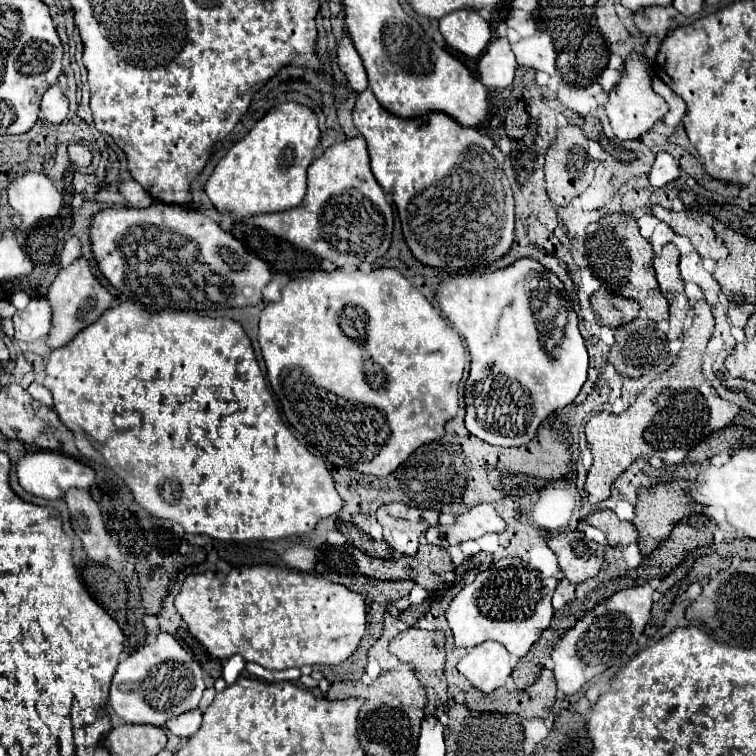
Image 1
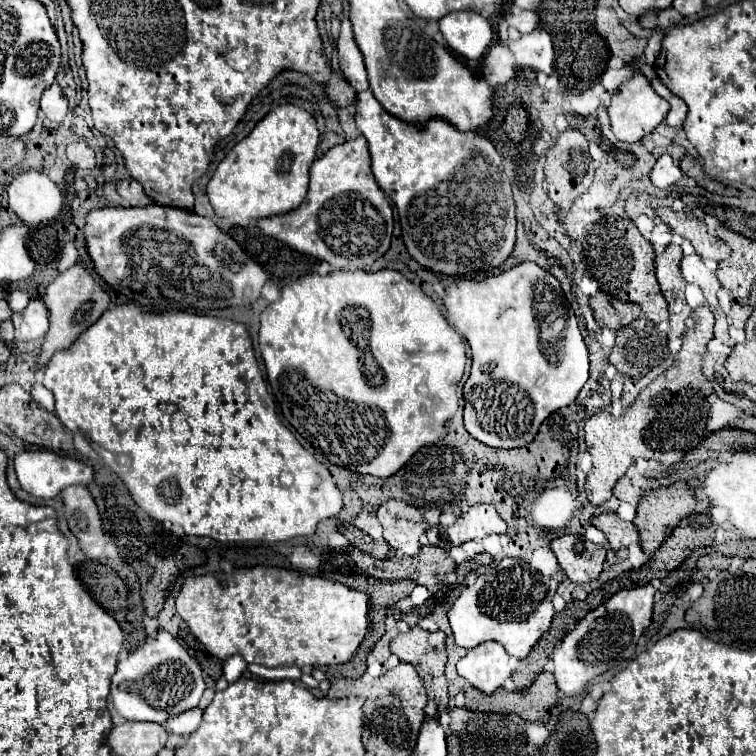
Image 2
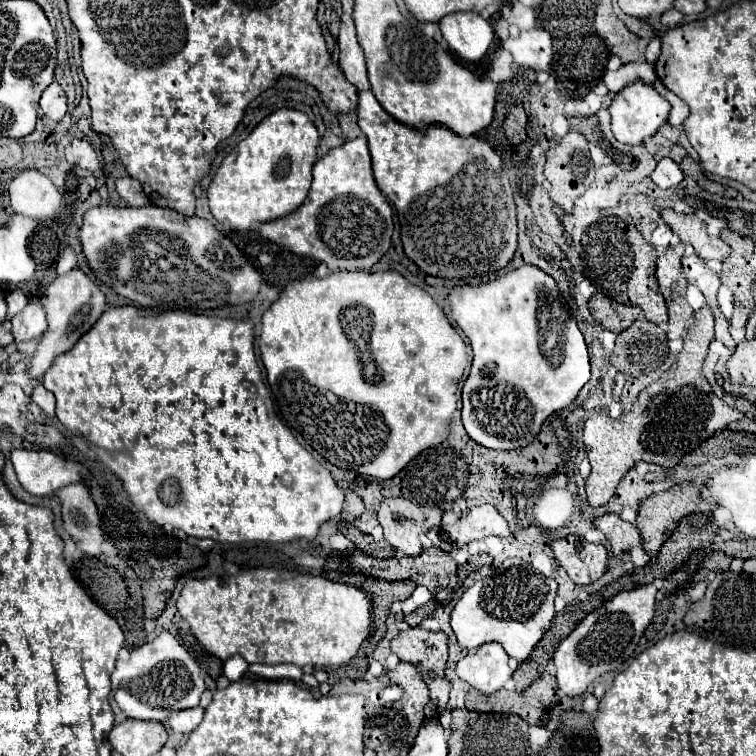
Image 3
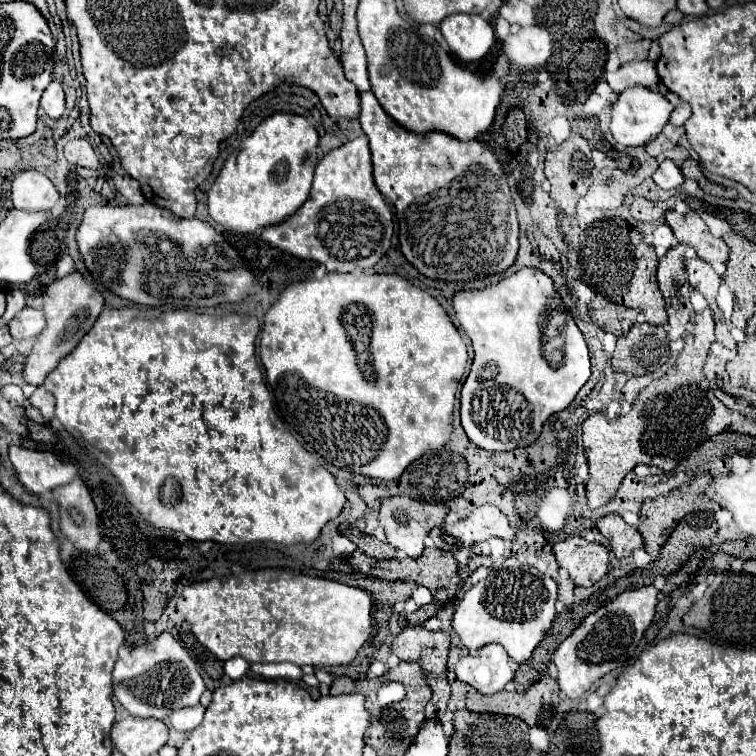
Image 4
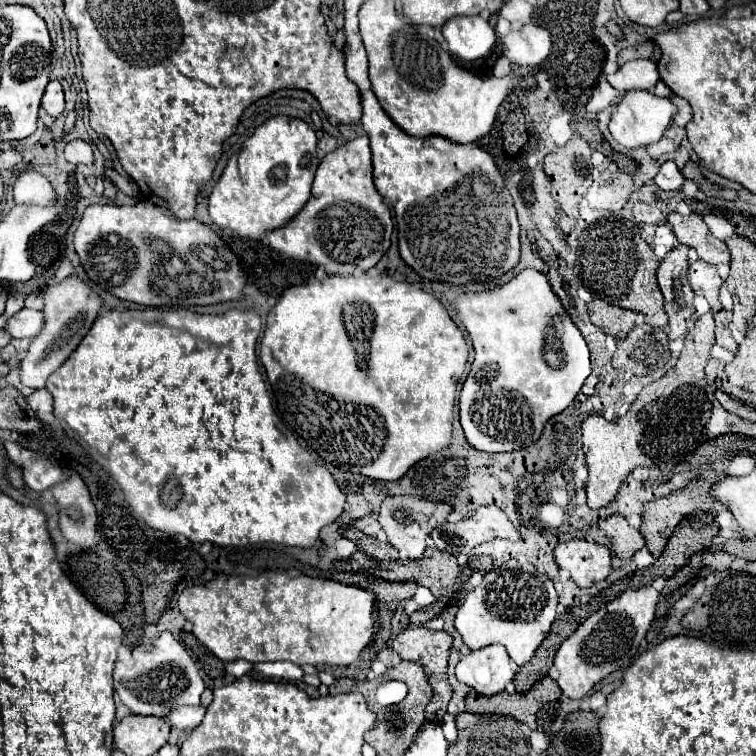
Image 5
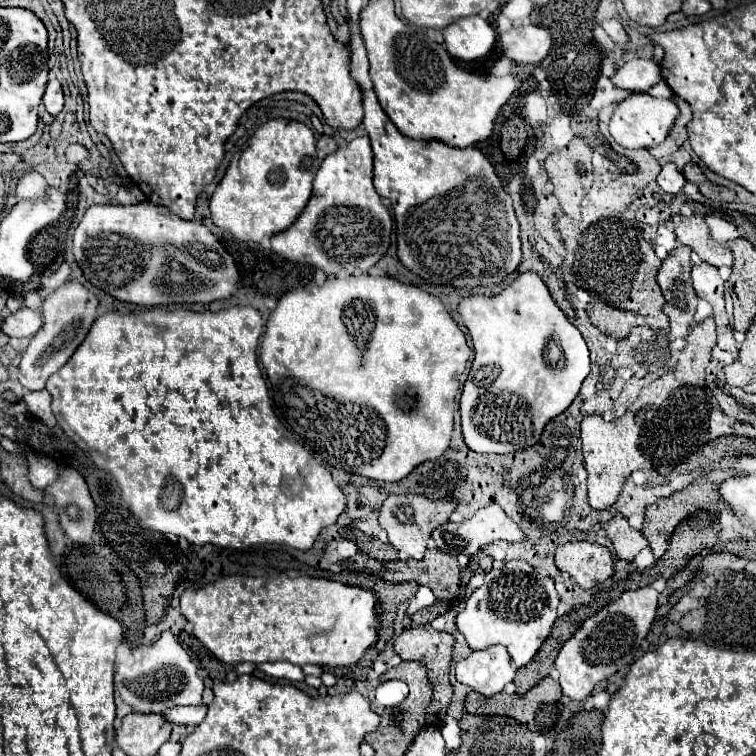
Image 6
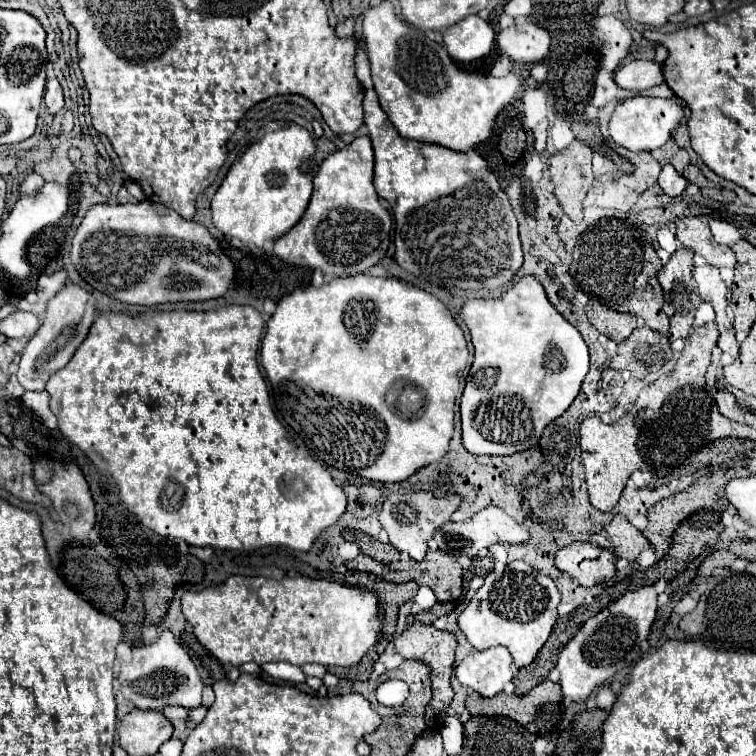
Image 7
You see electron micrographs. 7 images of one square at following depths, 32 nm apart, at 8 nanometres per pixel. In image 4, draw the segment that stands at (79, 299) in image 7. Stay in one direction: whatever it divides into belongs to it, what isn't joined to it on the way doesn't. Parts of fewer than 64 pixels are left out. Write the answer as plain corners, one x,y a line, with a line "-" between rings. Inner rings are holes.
72,272
72,274
64,276
62,280
52,282
44,294
46,328
36,338
36,344
32,346
32,350
24,362
22,374
24,374
26,384
42,386
46,376
56,368
56,364
64,356
68,356
68,352
72,352
72,348
76,348
76,344
82,340
82,336
92,328
92,324
100,316
102,308
104,308
104,298
78,272

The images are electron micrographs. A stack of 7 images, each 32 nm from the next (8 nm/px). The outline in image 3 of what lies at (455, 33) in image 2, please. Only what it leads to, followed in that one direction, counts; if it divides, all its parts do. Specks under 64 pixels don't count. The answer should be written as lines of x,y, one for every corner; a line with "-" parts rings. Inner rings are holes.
456,12
440,20
440,30
450,50
468,62
480,60
494,44
494,30
488,20
474,12

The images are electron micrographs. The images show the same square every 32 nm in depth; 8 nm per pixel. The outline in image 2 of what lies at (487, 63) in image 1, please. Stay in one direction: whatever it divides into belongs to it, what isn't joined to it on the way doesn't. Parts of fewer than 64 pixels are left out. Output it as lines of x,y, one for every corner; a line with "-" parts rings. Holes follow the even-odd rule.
496,42
494,46
490,46
488,54
484,56
482,72
484,72
484,80
490,82
492,86
508,84
514,78
514,56
505,43

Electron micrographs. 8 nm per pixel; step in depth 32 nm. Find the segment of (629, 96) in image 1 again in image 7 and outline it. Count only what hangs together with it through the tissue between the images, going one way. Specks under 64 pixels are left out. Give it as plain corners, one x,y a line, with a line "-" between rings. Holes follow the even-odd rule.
634,96
620,104
616,104
612,120
610,120
610,136
612,140
632,152
652,152
660,146
664,146
676,128
680,126
680,120
684,118
684,110
678,98
648,98
648,96

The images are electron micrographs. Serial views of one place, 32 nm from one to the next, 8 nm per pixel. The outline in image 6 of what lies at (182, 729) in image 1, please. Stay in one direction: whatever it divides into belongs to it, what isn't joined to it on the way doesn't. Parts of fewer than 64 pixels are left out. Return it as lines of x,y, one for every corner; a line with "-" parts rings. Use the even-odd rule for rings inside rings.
176,706
164,712
164,718
172,724
184,724
184,726
198,726
206,716
206,706

